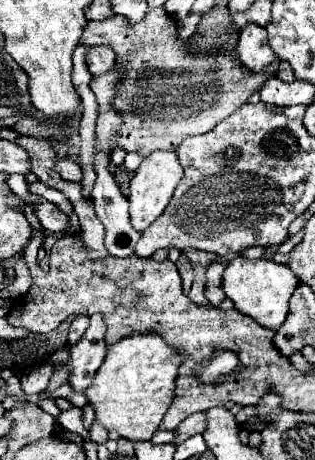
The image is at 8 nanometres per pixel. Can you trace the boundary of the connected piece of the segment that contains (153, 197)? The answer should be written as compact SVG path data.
M156 151L140 163L140 167L136 169L136 173L130 181L130 195L128 195L130 221L136 231L144 231L150 223L156 221L158 215L162 215L162 211L166 209L180 179L182 179L182 167L180 167L178 155L174 151Z

